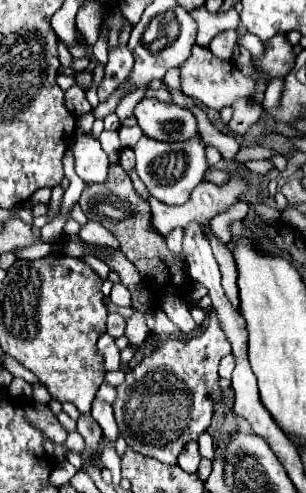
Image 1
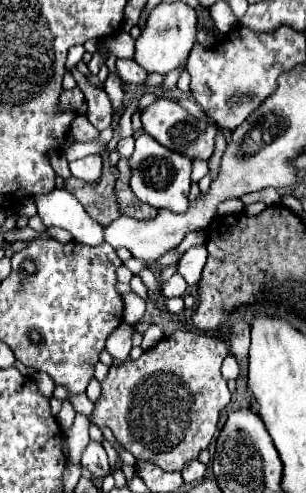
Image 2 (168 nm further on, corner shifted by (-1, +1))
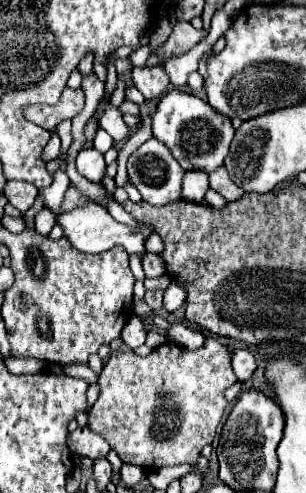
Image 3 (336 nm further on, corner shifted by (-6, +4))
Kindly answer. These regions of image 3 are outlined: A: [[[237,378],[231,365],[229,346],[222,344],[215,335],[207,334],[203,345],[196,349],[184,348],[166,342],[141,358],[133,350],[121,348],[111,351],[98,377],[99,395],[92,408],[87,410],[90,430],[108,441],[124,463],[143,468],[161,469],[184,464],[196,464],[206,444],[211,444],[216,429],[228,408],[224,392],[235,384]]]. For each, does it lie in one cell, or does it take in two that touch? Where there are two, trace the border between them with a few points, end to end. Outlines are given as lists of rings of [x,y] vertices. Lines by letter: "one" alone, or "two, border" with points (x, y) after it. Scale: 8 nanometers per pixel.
A: one

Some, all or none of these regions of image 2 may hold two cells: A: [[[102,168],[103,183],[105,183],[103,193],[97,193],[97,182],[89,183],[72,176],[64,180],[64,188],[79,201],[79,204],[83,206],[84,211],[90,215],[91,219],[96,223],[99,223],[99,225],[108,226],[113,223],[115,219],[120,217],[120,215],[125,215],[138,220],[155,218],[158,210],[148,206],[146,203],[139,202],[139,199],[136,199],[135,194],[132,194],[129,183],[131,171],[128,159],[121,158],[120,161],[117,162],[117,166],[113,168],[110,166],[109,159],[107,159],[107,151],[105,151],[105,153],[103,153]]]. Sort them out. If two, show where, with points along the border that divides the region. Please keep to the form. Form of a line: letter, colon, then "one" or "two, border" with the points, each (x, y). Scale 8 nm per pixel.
A: two, border (114, 167), (118, 173), (115, 176), (113, 191), (116, 208), (121, 214)

